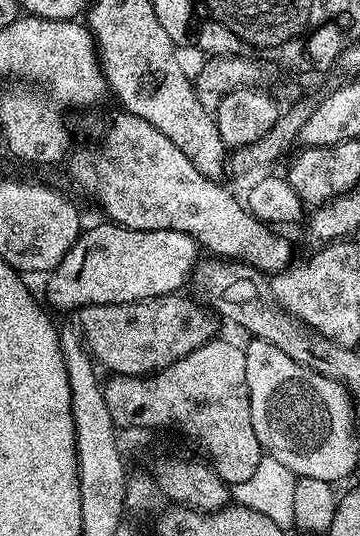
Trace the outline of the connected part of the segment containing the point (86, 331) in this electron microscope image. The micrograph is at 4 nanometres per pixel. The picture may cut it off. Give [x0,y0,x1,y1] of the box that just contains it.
[77,292,217,376]

